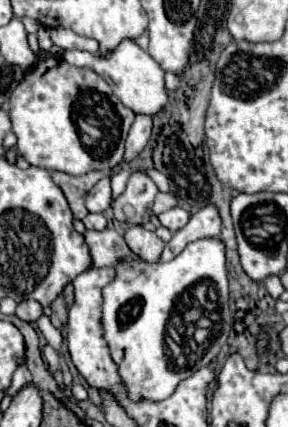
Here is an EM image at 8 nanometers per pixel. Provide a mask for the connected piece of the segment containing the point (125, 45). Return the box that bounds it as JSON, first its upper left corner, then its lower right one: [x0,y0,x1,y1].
[63,38,167,114]

